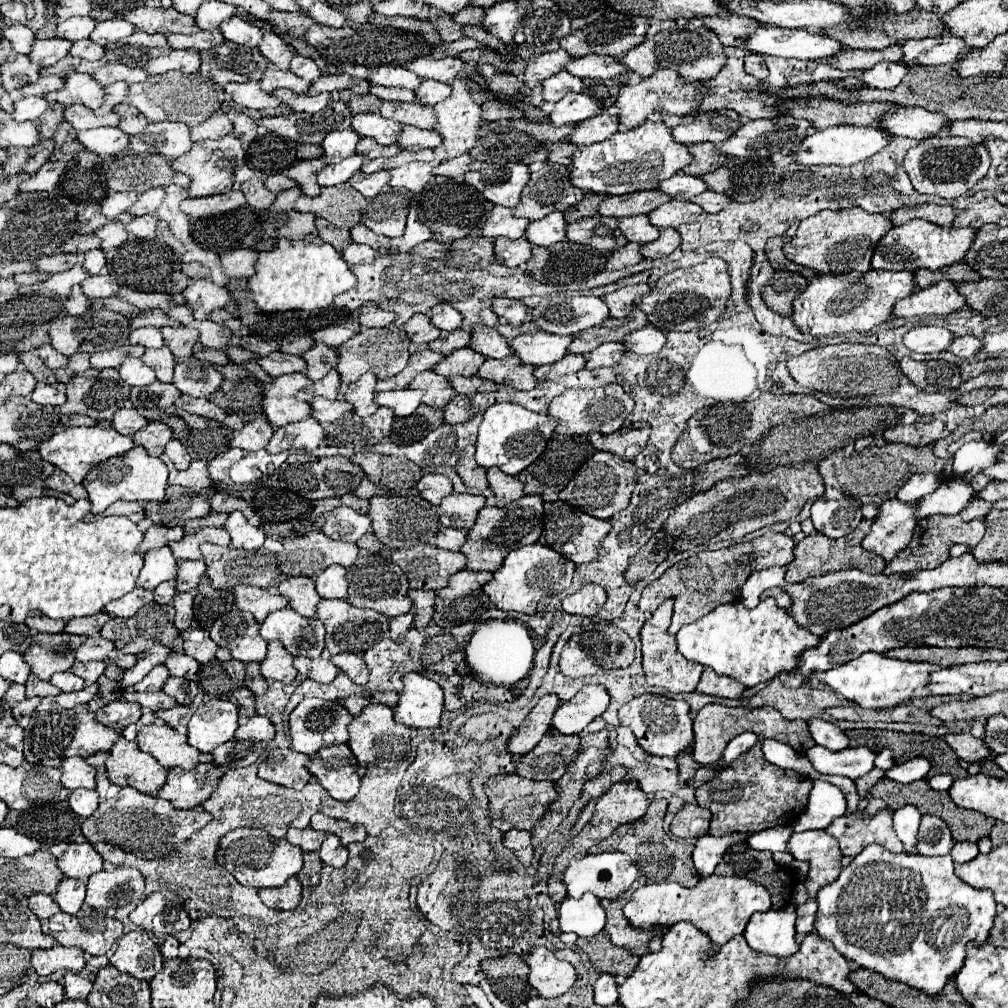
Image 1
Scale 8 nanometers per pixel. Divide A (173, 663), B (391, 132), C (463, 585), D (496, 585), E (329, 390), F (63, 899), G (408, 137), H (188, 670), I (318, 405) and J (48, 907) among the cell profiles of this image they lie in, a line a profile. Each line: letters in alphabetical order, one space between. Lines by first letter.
A H
B
C
D
E
F
G
I
J

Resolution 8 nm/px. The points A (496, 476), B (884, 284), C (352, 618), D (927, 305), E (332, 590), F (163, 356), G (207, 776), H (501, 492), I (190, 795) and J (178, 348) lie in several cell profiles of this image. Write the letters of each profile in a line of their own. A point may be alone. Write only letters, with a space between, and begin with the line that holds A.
A H
B
C
D
E
F
G I
J

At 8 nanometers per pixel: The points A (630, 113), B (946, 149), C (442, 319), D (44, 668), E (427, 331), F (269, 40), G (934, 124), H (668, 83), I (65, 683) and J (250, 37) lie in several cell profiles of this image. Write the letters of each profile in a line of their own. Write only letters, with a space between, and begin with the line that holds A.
A H
B
C
D
E
F
G
I
J

